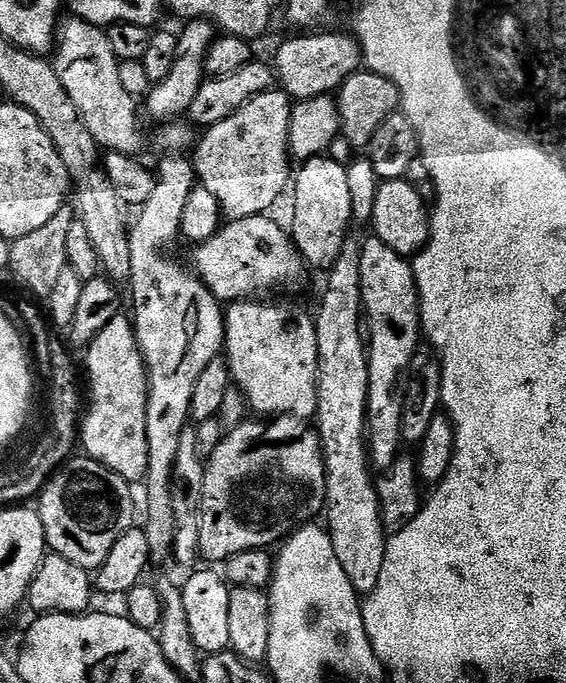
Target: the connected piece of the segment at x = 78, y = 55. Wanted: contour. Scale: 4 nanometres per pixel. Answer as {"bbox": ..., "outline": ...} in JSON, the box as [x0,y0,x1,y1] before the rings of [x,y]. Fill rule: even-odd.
{"bbox":[54,15,144,157],"outline":[[[69,15],[58,28],[54,63],[58,78],[62,78],[62,86],[66,86],[66,94],[70,94],[70,102],[74,102],[82,122],[86,122],[86,130],[94,134],[101,149],[135,157],[144,140],[143,134],[136,129],[140,124],[140,116],[136,113],[138,100],[126,94],[118,79],[120,65],[114,50],[110,50],[107,31]]]}

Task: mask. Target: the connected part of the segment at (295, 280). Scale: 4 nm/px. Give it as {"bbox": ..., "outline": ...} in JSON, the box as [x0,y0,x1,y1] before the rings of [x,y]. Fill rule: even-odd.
{"bbox":[191,214,306,302],"outline":[[[263,214],[229,220],[216,232],[214,238],[191,249],[191,267],[217,300],[243,302],[259,297],[259,292],[272,292],[275,288],[296,288],[303,282],[306,273],[304,259],[300,257],[285,225],[283,228],[271,218],[271,215]]]}

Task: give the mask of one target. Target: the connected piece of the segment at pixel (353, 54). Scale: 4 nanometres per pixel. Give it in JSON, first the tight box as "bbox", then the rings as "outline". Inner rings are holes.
{"bbox":[274,32,362,101],"outline":[[[320,32],[317,36],[312,34],[296,34],[293,40],[288,40],[276,52],[276,64],[274,63],[274,76],[279,87],[284,93],[291,97],[293,101],[309,100],[335,93],[341,85],[346,82],[346,78],[353,76],[355,72],[361,71],[362,57],[360,45],[351,35],[339,36],[336,32]]]}

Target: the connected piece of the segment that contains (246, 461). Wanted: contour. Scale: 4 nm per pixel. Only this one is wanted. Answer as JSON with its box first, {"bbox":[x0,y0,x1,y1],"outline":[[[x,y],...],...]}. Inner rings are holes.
{"bbox":[198,414,328,562],"outline":[[[287,414],[275,417],[271,422],[252,419],[224,434],[217,448],[206,456],[202,514],[198,522],[198,546],[205,561],[226,562],[243,552],[271,549],[271,544],[276,546],[287,540],[297,528],[315,521],[316,515],[319,512],[321,515],[326,508],[328,469],[324,466],[319,431],[308,429],[303,419]]]}

